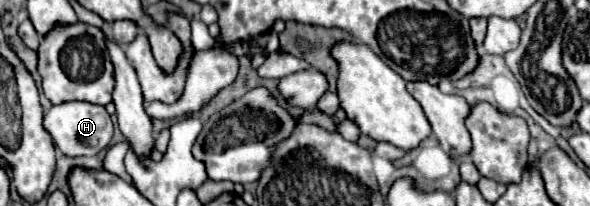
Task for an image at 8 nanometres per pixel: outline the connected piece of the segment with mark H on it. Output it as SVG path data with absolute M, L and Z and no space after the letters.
M64 102L52 106L44 116L44 128L52 136L54 144L68 156L94 156L106 148L112 140L112 118L104 106L94 106L88 102Z

